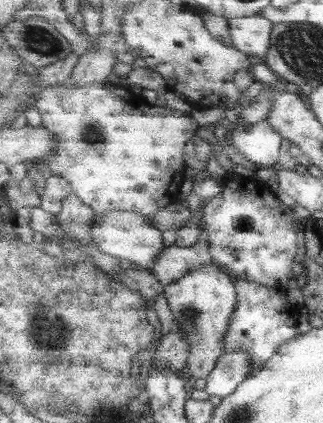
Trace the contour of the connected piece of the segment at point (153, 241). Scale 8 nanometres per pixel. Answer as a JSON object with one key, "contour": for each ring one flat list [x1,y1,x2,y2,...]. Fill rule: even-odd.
{"contour":[[116,210,105,214,95,214,95,224,91,230,91,238,99,250,109,256,135,263,143,270,155,266,157,258,166,249,163,232,149,223,149,219,141,214]]}

